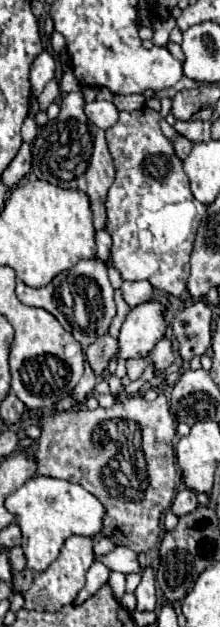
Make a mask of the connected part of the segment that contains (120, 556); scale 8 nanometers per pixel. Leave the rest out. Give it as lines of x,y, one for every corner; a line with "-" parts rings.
116,546
110,554
106,556
96,556
95,559
102,562
104,566
108,566
112,572
122,572
124,576
128,574
140,574
140,562
138,562
138,554
130,548
124,546

